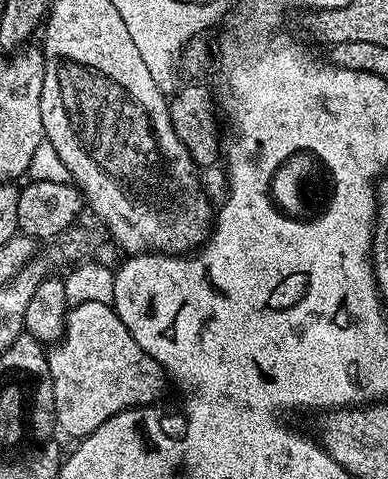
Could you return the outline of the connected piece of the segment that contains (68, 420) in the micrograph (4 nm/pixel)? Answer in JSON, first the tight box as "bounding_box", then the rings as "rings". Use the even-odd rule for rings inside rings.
{"bounding_box":[47,302,165,442],"rings":[[[85,302],[70,307],[65,318],[65,333],[48,349],[47,355],[55,394],[53,413],[57,419],[57,428],[69,436],[74,436],[74,441],[77,442],[99,430],[99,426],[103,426],[103,422],[107,422],[107,418],[115,414],[126,412],[129,408],[156,405],[157,399],[165,392],[165,369],[142,350],[135,338],[131,338],[131,330],[123,326],[112,303]]]}

